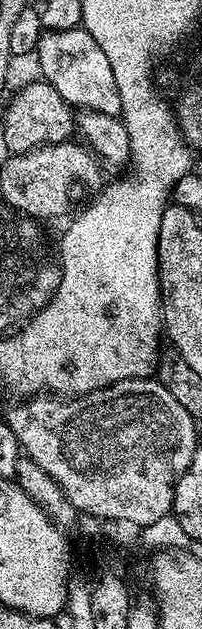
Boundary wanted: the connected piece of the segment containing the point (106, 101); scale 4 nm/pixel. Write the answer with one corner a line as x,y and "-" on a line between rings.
52,30
43,33
38,41
36,59
42,69
41,77
60,92
60,96
67,104
91,110
92,112
106,113
108,116
119,117
122,112
120,96
116,88
116,80
112,76
112,64
108,64
108,56
100,49
100,44
92,40
87,30

